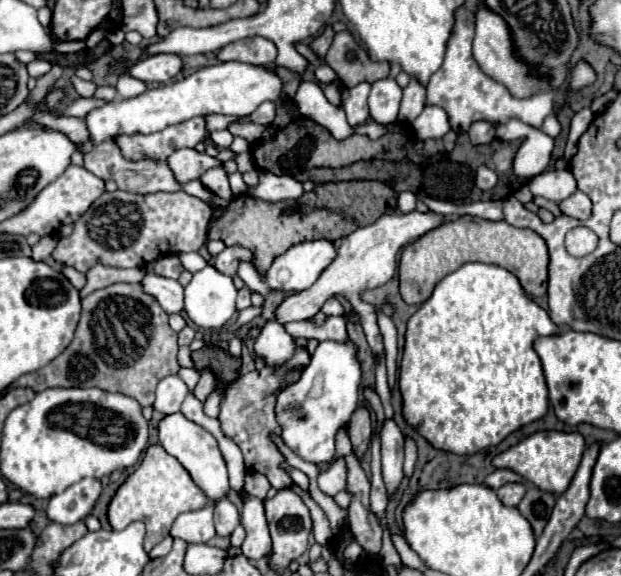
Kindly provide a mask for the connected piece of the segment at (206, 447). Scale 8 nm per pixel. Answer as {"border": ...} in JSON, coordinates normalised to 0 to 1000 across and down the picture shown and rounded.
{"border":[[[275,719],[266,722],[256,736],[256,767],[259,774],[282,792],[295,813],[308,823],[308,830],[314,833],[314,840],[330,854],[333,868],[340,868],[343,875],[349,875],[353,868],[366,865],[369,858],[369,833],[366,833],[366,809],[362,799],[349,778],[349,764],[327,743],[320,743],[317,736],[311,736],[308,729],[301,729],[295,719]]]}

